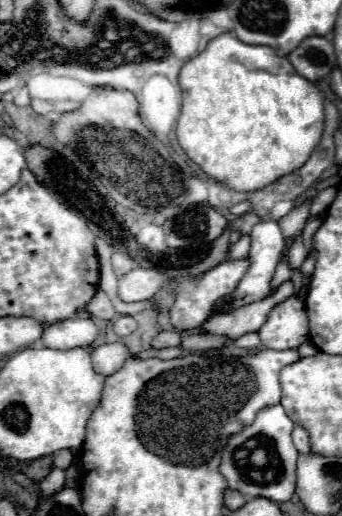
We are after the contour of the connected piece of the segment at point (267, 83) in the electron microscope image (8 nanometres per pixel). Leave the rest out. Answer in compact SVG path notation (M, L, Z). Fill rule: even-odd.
M221 33L215 39L211 39L205 47L205 51L201 51L199 55L195 55L193 59L189 59L181 73L179 73L179 85L183 91L183 109L181 109L181 117L177 121L177 141L181 145L181 149L187 153L187 157L197 163L209 177L225 183L227 187L235 189L235 191L257 191L263 189L271 183L275 183L279 177L299 169L311 155L311 151L319 145L321 141L321 133L323 133L323 93L317 89L315 83L307 81L305 77L299 77L299 73L295 73L293 65L289 63L287 57L279 57L275 53L275 49L267 49L263 45L247 45L243 41L239 41L235 37L235 33Z

